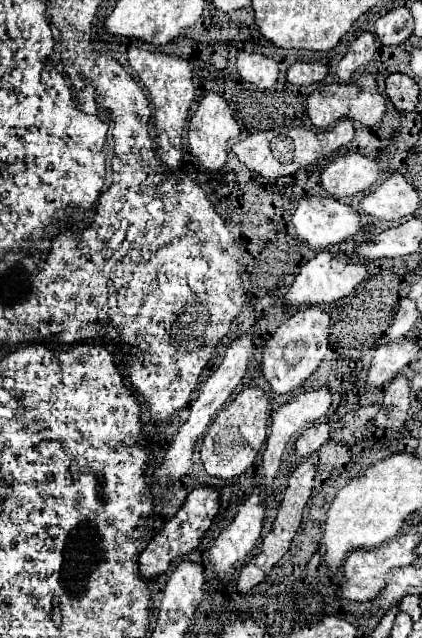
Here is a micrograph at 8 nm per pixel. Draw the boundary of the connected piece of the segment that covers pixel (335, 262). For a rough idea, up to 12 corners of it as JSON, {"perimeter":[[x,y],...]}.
{"perimeter":[[320,252],[302,266],[284,306],[348,296],[368,268]]}

